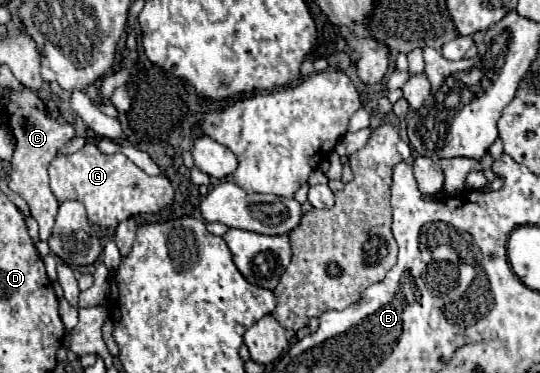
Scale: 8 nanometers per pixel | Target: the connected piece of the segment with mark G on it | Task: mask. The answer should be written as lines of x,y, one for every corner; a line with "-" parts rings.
91,142
86,143
79,152
57,156
49,166
49,176
51,190
59,202
73,198
83,202
89,222
103,228
117,226
129,216
159,212
173,202
173,186
165,176
147,176
125,154
101,154

